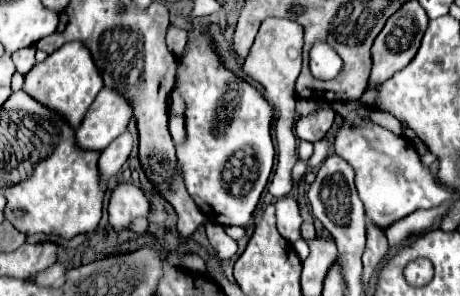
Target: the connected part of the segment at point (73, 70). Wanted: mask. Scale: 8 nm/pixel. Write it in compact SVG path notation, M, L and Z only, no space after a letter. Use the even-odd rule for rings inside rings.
M77 42L63 44L59 50L49 54L47 60L35 64L29 76L25 76L25 86L23 86L23 90L29 96L33 96L35 100L39 100L51 110L61 112L73 128L79 128L81 120L85 118L89 106L93 104L101 88L103 88L101 72L97 72L97 66L93 64L93 56L89 56L85 44L77 44Z

